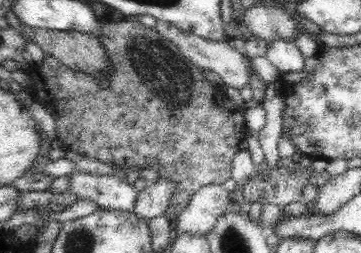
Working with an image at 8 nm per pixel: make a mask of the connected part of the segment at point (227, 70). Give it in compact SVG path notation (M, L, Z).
M157 21L157 26L154 27L158 30L158 33L168 41L178 46L178 49L182 52L182 55L186 56L186 59L192 61L197 67L202 70L212 70L216 72L222 78L223 82L234 89L242 89L249 85L250 75L252 75L251 63L246 59L236 48L233 48L228 42L216 42L201 37L194 36L194 34L182 34L182 31L178 30L174 24L170 22Z

